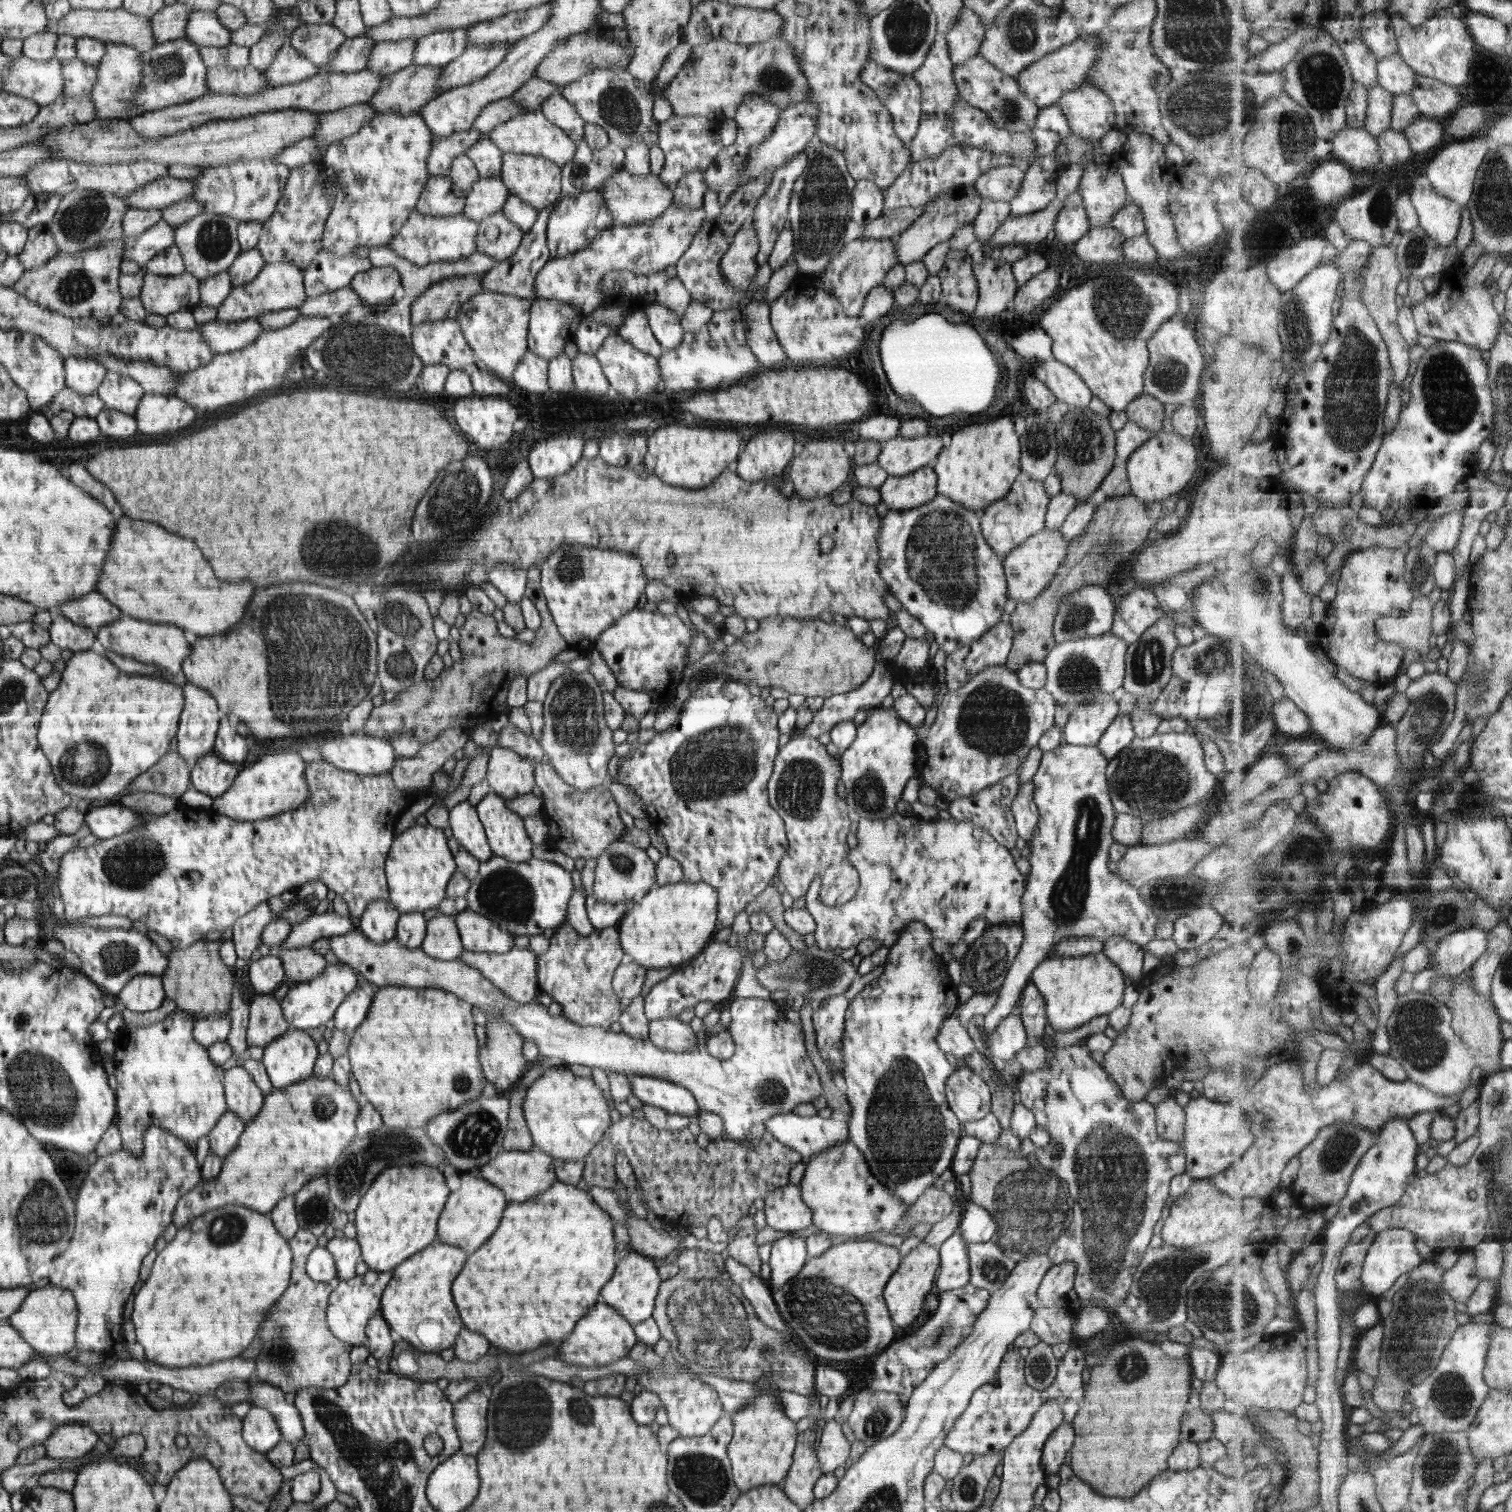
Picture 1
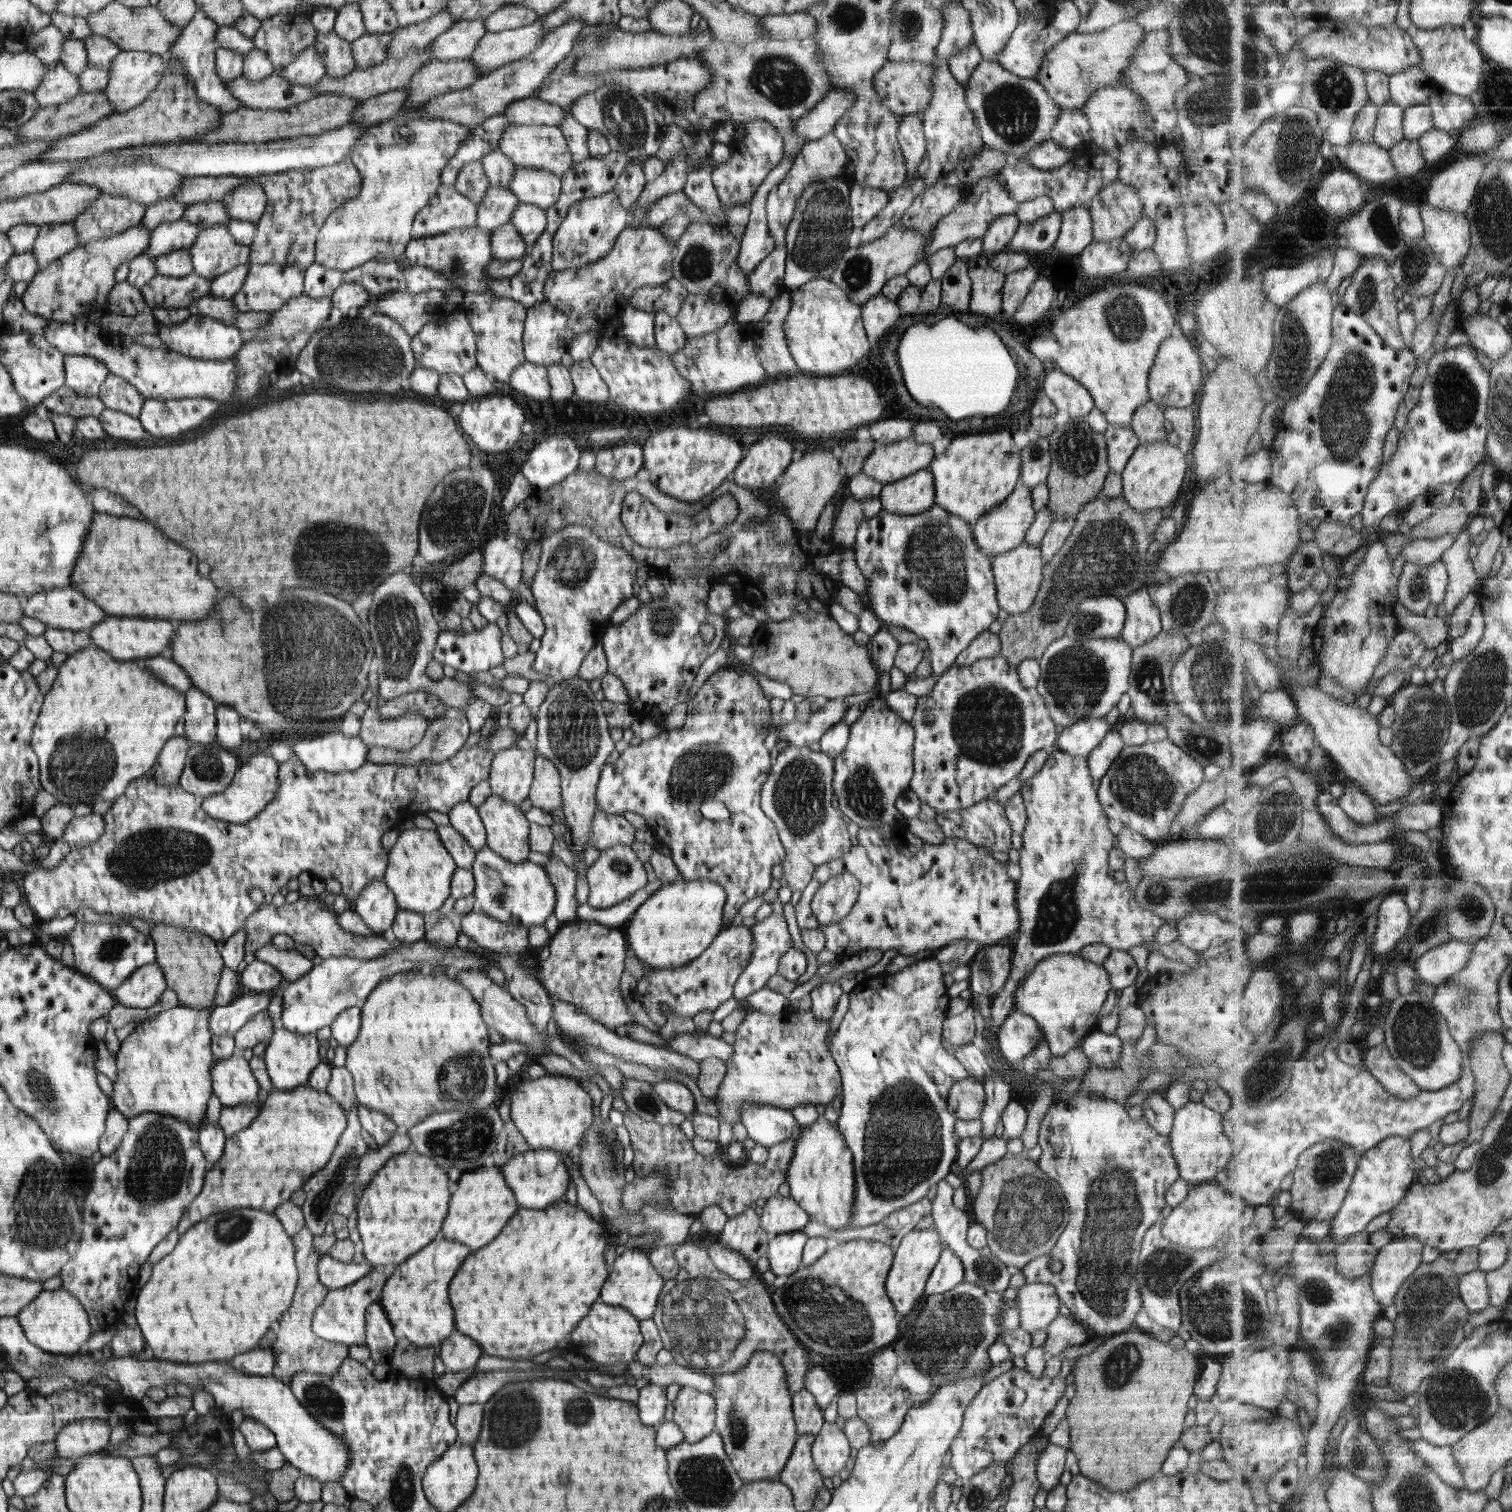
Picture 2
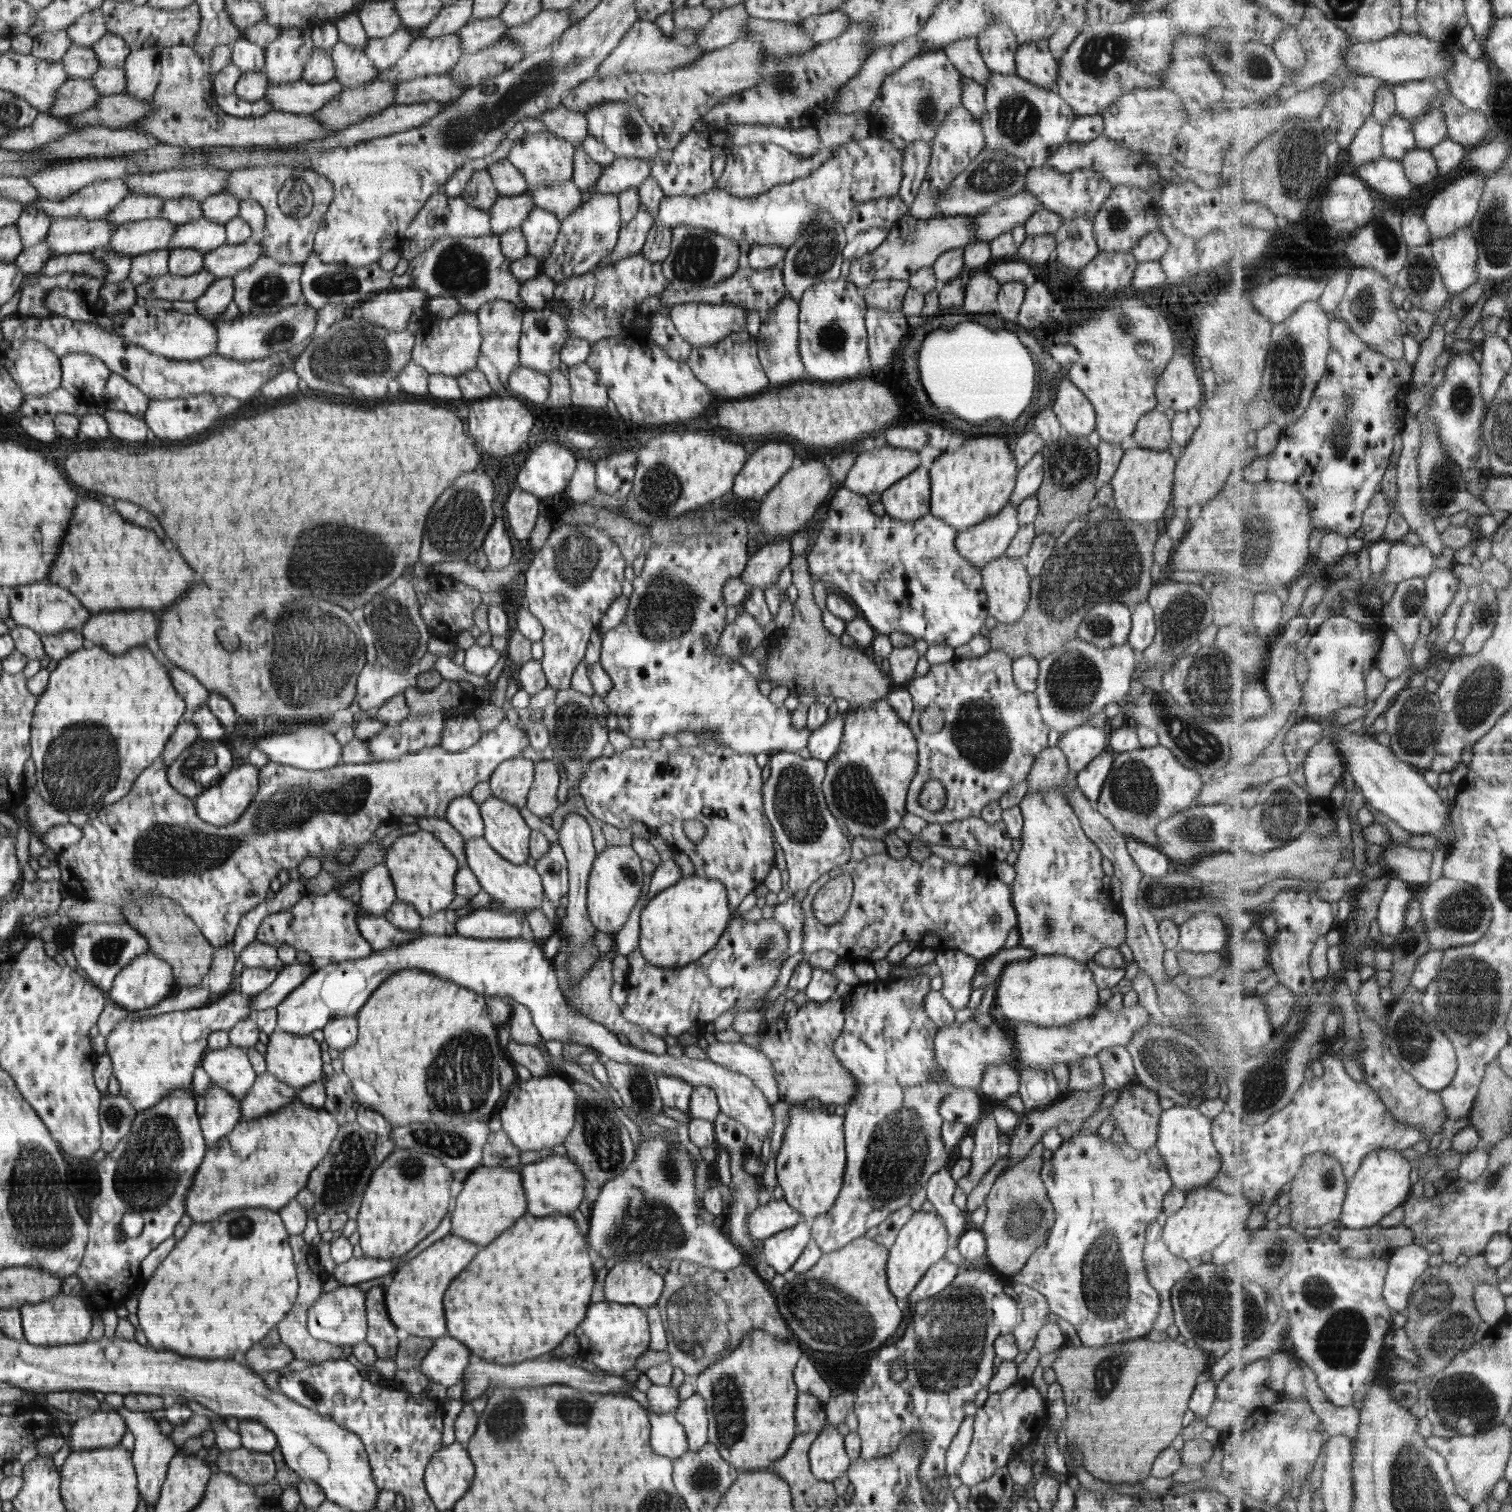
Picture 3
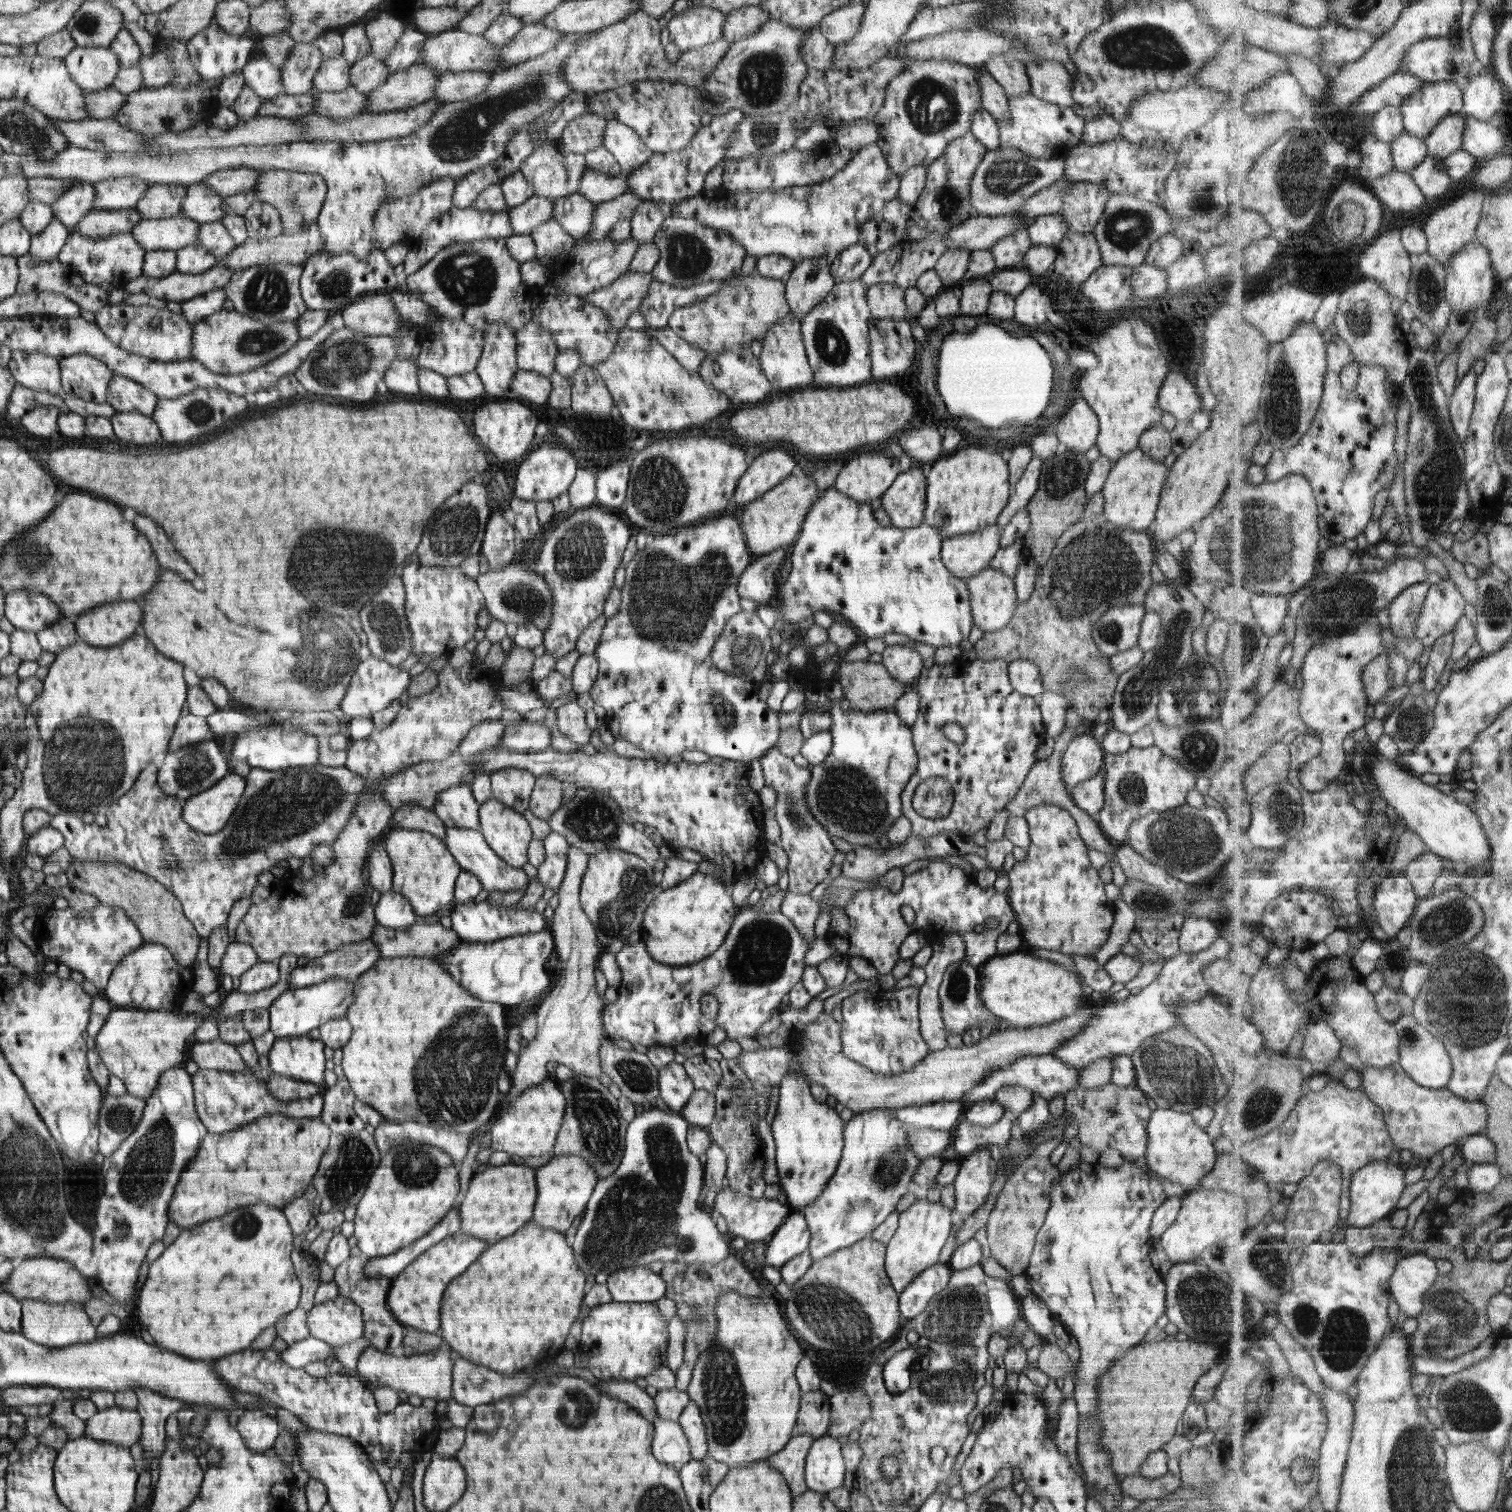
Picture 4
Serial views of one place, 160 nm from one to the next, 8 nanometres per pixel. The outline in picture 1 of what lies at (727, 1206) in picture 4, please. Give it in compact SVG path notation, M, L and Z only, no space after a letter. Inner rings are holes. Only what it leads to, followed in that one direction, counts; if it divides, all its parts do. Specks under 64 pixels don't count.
M787 1184L773 1191L765 1198L764 1212L768 1226L796 1234L813 1223L813 1214L801 1199L798 1184Z

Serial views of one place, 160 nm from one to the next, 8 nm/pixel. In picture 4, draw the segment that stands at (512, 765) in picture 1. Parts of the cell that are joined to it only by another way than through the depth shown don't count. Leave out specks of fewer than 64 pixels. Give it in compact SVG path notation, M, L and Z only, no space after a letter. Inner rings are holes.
M503 768L490 774L492 796L523 813L529 808L536 777L523 768Z

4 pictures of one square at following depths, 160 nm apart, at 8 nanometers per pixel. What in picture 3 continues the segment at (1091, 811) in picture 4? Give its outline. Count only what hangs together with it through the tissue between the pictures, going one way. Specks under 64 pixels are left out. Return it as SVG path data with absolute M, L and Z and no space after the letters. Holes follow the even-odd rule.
M1107 748L1090 762L1086 769L1081 770L1075 776L1077 787L1094 805L1099 799L1106 778L1108 778L1114 757L1114 752Z

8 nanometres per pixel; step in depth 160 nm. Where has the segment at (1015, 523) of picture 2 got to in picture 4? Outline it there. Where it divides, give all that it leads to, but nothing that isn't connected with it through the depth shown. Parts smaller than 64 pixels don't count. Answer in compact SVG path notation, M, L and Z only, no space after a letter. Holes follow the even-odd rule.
M992 524L976 532L947 536L940 552L943 566L958 578L974 576L988 567L1000 550L1002 530L997 524Z

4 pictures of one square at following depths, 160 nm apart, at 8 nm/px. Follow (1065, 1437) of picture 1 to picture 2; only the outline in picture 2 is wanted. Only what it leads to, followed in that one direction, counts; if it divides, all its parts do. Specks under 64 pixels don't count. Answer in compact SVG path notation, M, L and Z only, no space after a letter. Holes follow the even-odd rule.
M1049 1443L1041 1457L1038 1458L1037 1480L1040 1482L1040 1487L1047 1493L1060 1483L1060 1477L1067 1465L1067 1454L1067 1448Z

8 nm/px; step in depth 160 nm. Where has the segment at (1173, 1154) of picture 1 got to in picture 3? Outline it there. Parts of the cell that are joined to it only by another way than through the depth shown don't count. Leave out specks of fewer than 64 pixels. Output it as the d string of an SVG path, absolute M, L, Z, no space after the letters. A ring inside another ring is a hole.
M1080 1131L1074 1134L1072 1141L1064 1141L1054 1152L1051 1160L1044 1161L1041 1177L1047 1190L1047 1195L1051 1199L1054 1207L1055 1221L1054 1226L1046 1237L1042 1246L1030 1255L1028 1262L1014 1274L1015 1282L1019 1282L1037 1290L1045 1300L1047 1300L1050 1312L1068 1320L1076 1329L1080 1341L1084 1347L1090 1349L1098 1349L1104 1345L1114 1345L1116 1343L1124 1343L1133 1339L1149 1337L1154 1333L1154 1320L1156 1320L1157 1313L1162 1310L1161 1298L1158 1297L1157 1290L1150 1284L1146 1267L1143 1262L1143 1249L1145 1248L1145 1236L1148 1225L1158 1218L1158 1215L1163 1211L1163 1200L1166 1193L1173 1187L1170 1175L1168 1174L1166 1163L1162 1159L1162 1155L1158 1153L1156 1146L1147 1151L1138 1151L1132 1148L1125 1142L1120 1147L1114 1147L1110 1139L1100 1139L1097 1131L1095 1133L1088 1133Z

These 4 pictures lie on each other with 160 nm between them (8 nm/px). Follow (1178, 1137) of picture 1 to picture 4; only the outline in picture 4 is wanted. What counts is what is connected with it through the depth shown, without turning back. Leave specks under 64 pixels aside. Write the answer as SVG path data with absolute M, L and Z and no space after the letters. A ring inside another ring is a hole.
M1106 1083L1104 1086L1085 1089L1078 1086L1065 1093L1063 1114L1069 1116L1072 1124L1078 1128L1078 1140L1088 1148L1106 1152L1106 1148L1118 1150L1125 1161L1142 1160L1146 1154L1148 1119L1151 1115L1146 1101L1147 1095L1136 1085L1126 1087Z

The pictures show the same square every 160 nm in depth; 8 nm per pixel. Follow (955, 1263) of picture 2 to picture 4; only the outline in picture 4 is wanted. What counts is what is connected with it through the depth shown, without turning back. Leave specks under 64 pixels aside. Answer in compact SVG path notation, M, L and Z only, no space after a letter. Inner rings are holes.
M936 1263L923 1270L899 1294L899 1313L907 1321L918 1316L930 1299L948 1286L952 1268L948 1263Z

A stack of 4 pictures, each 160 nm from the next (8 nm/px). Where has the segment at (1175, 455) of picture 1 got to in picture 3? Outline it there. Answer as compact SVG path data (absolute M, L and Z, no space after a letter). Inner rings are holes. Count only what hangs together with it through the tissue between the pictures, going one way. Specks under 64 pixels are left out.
M1138 447L1126 450L1121 459L1118 470L1110 481L1114 491L1111 505L1118 511L1119 516L1128 520L1146 523L1162 518L1171 500L1178 458L1168 450L1154 451Z

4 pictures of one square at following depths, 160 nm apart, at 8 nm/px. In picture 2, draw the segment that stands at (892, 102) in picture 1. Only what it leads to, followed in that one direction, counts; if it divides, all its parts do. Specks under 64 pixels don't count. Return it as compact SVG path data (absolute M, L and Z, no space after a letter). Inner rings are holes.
M920 113L907 114L900 119L897 139L904 155L907 175L917 174L919 164L922 162L927 149L923 119Z

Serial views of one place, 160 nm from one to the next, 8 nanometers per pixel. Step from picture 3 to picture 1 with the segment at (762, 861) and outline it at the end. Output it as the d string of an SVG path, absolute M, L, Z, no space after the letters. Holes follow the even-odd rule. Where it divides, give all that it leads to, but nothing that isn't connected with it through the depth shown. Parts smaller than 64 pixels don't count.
M703 676L700 686L696 686L694 690L691 690L690 696L686 698L686 703L680 709L679 717L674 726L662 732L657 732L652 740L645 744L640 743L638 748L620 757L618 761L618 773L615 782L625 784L642 799L648 811L647 819L659 834L664 836L670 857L682 865L684 881L688 883L704 882L718 892L716 932L724 928L730 928L736 915L746 910L748 904L754 901L767 886L772 884L772 878L777 874L778 865L780 865L780 861L782 861L782 857L787 851L788 839L784 821L769 805L769 798L767 797L767 784L772 776L774 761L779 751L778 719L779 714L773 711L773 707L769 707L762 696L752 694L748 685L740 684L740 682L722 676Z

